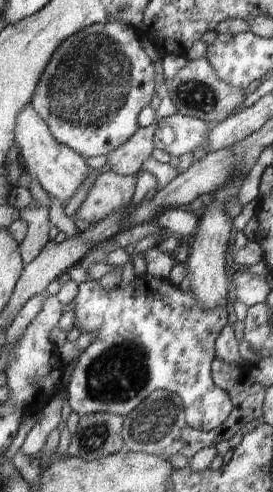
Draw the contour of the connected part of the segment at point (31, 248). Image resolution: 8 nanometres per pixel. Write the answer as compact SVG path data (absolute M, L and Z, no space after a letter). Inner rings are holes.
M45 206L25 207L20 210L21 220L28 222L27 235L18 244L24 264L29 264L34 258L37 258L39 252L45 248L45 244L49 241L49 210L50 208L45 208Z

